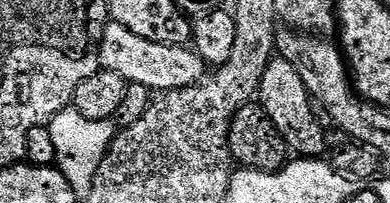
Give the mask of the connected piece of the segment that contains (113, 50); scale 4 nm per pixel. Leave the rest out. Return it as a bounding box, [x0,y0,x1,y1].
[100,27,207,91]

